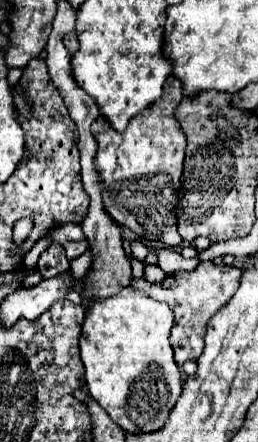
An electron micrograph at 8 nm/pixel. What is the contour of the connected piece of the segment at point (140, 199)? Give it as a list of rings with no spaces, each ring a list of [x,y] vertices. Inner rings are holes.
[[[170,76],[164,82],[164,96],[130,120],[124,134],[116,132],[104,116],[92,124],[92,134],[98,142],[94,166],[104,182],[104,206],[108,214],[136,232],[136,238],[152,248],[170,248],[182,242],[176,232],[176,216],[172,216],[178,202],[178,186],[182,176],[182,162],[186,154],[186,136],[176,120],[176,108],[182,94],[182,82]]]

